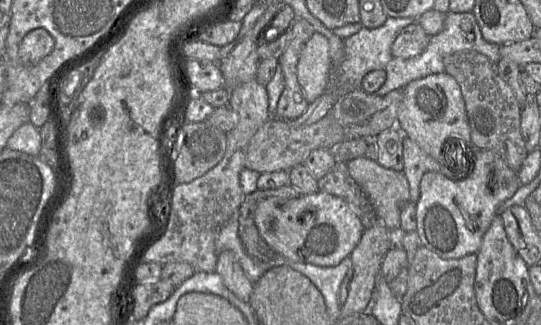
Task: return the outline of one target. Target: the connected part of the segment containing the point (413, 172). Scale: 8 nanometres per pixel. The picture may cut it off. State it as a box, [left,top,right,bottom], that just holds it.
[403,136,443,203]

